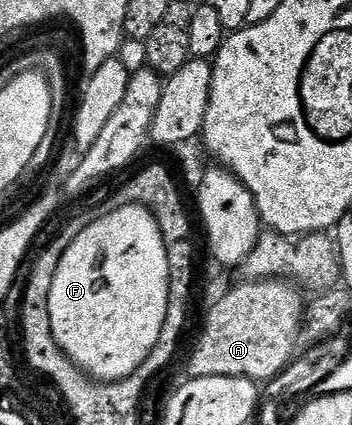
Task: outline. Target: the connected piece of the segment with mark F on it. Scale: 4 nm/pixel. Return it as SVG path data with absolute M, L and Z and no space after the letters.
M129 203L126 207L115 207L107 212L95 223L87 222L72 245L68 245L60 269L56 269L56 277L52 277L48 313L52 333L66 356L91 380L109 385L139 371L154 352L156 341L160 341L170 296L170 253L154 214L146 207Z

